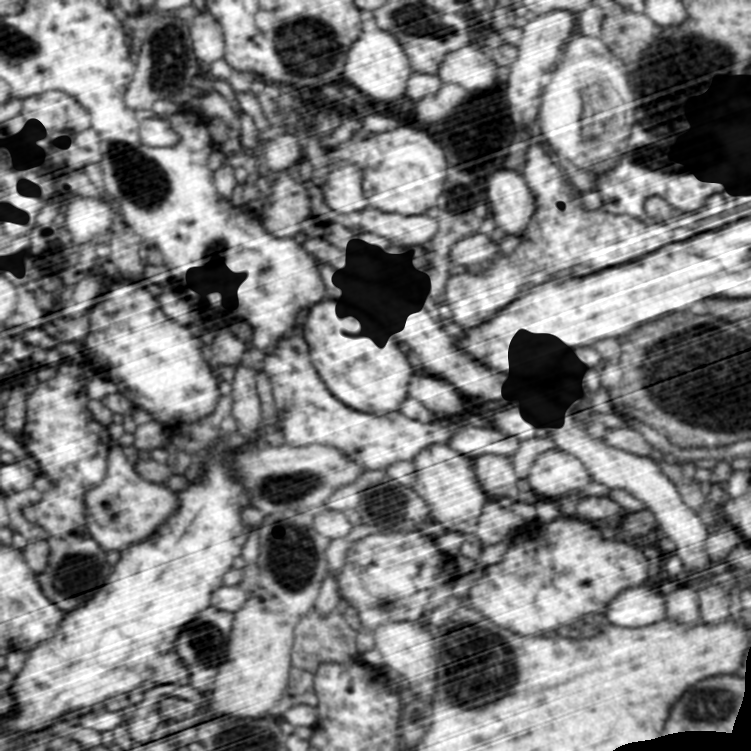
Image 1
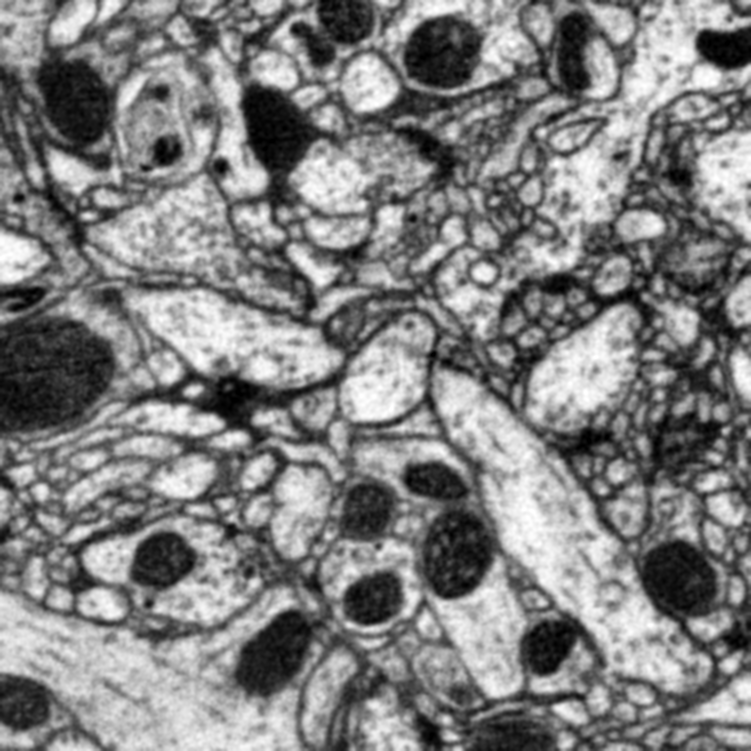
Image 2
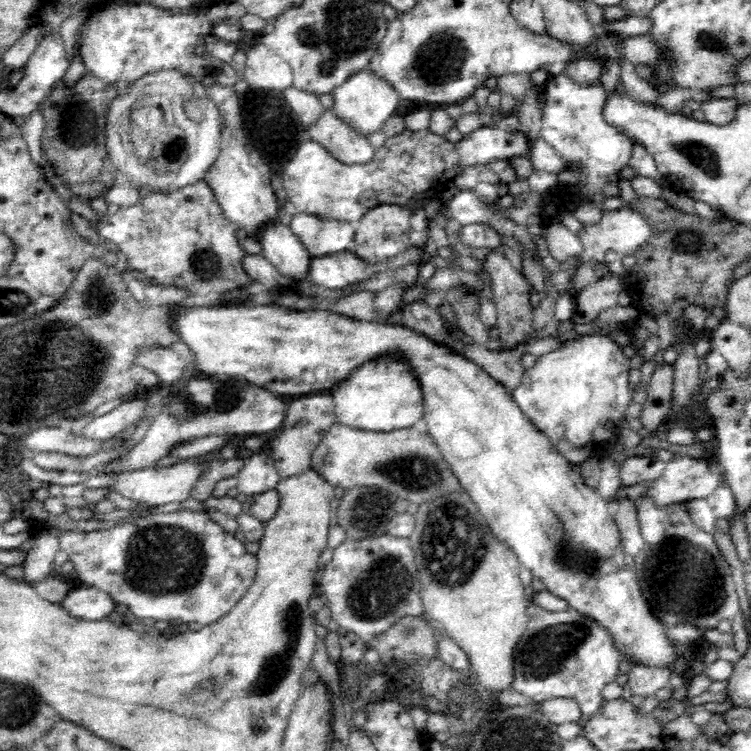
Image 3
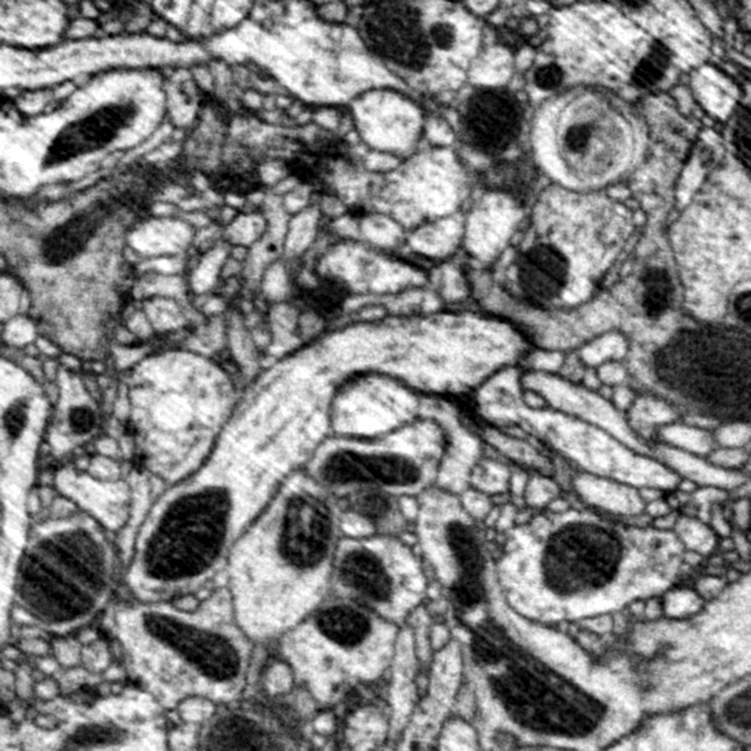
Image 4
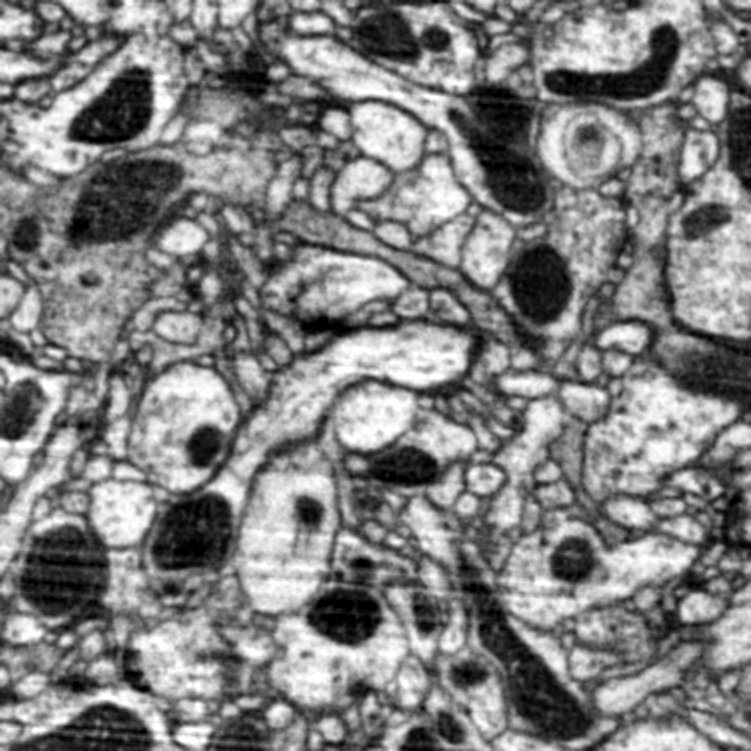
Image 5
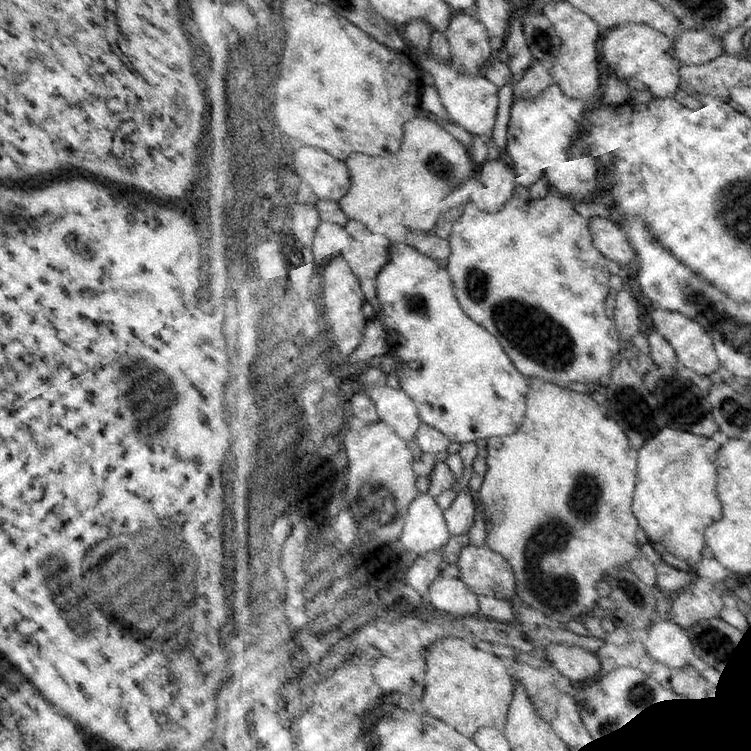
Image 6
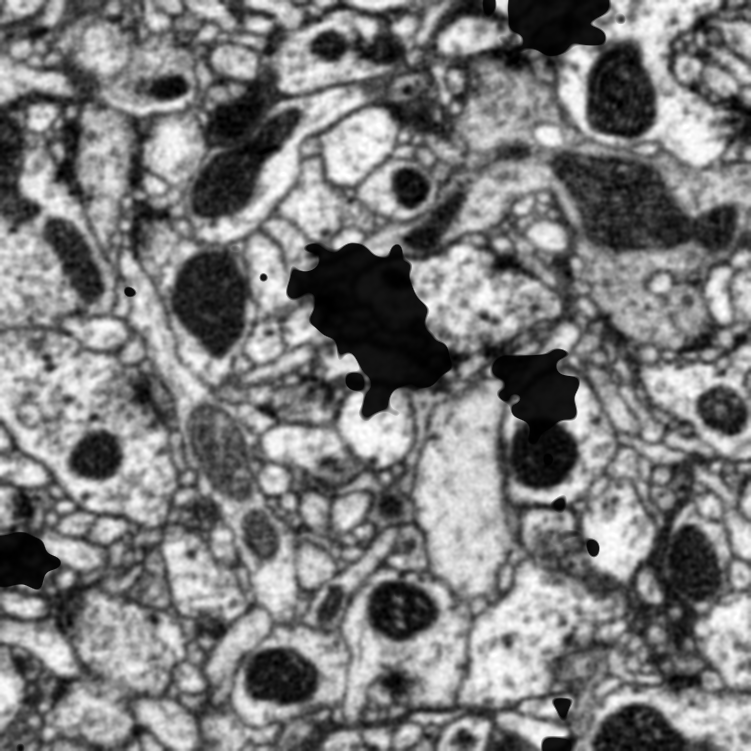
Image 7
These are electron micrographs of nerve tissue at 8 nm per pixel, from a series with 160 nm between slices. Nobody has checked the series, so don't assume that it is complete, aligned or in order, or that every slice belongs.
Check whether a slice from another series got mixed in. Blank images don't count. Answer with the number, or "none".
6

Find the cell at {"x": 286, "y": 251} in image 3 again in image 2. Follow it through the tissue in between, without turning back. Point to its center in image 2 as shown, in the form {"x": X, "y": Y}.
{"x": 256, "y": 220}

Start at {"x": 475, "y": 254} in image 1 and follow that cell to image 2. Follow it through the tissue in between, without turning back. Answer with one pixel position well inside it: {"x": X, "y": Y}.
{"x": 322, "y": 269}

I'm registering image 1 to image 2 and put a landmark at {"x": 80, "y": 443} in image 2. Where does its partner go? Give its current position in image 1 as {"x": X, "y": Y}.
{"x": 670, "y": 443}

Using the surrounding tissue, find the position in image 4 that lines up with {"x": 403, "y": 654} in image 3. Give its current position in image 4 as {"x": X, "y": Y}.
{"x": 347, "y": 654}

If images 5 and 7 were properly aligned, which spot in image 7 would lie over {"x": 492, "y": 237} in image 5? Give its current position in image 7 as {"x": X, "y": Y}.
{"x": 258, "y": 237}

